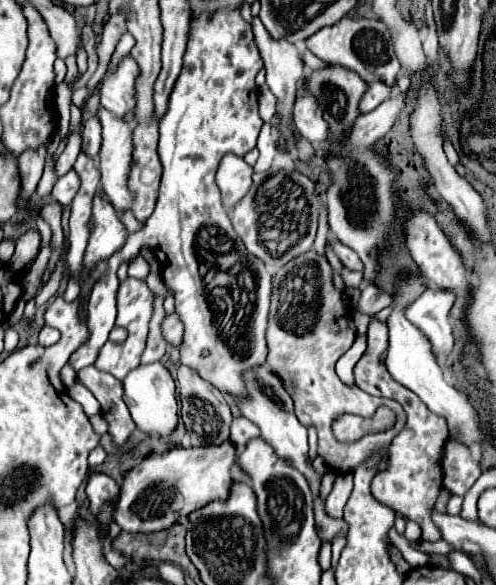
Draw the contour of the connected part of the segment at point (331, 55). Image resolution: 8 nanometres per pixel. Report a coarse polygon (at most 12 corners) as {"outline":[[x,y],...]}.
{"outline":[[343,17],[307,49],[367,83],[395,85],[399,61],[377,19]]}

